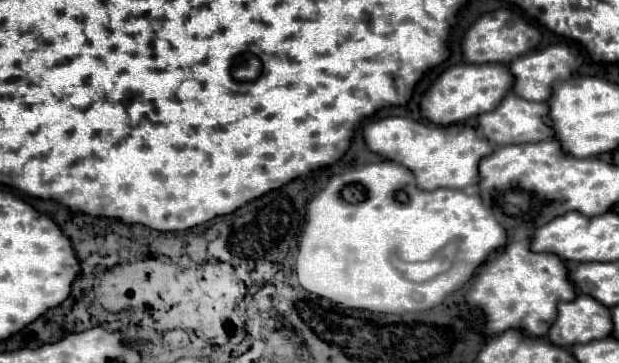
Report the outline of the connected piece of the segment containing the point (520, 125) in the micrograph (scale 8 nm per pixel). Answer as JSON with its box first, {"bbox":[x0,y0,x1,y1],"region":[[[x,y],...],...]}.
{"bbox":[478,93,554,147],"region":[[[508,93],[500,107],[496,107],[490,113],[482,113],[478,117],[480,127],[484,129],[484,135],[490,143],[496,147],[500,145],[512,145],[512,143],[536,143],[536,141],[552,141],[554,139],[554,127],[544,123],[544,117],[550,113],[548,103],[538,103],[538,101],[526,101],[518,97],[516,93]]]}

